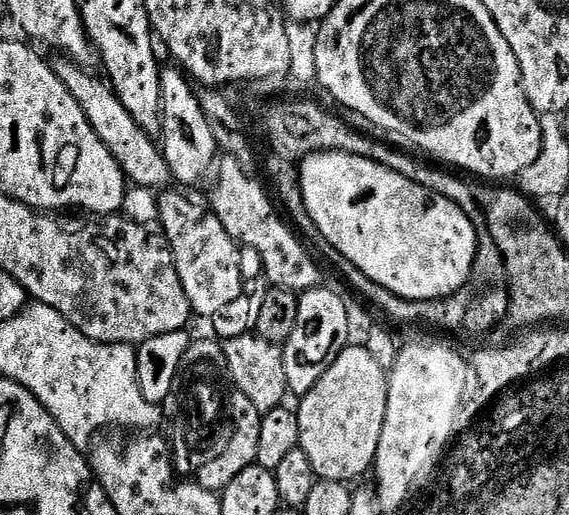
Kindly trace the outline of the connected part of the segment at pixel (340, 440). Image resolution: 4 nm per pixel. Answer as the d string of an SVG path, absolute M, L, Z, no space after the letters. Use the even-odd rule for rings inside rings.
M347 347L329 365L329 373L309 389L309 393L298 400L297 414L300 425L298 448L303 450L309 459L314 474L320 480L328 479L338 483L350 484L351 479L359 479L375 466L377 445L381 441L381 429L385 425L385 409L387 408L387 376L377 363L377 359L369 353L367 347Z

